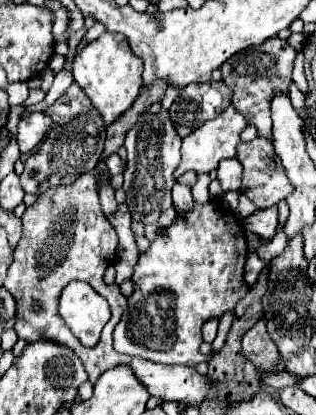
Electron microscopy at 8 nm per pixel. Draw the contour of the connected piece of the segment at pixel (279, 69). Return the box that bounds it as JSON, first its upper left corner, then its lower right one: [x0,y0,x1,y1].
[221,39,297,141]

